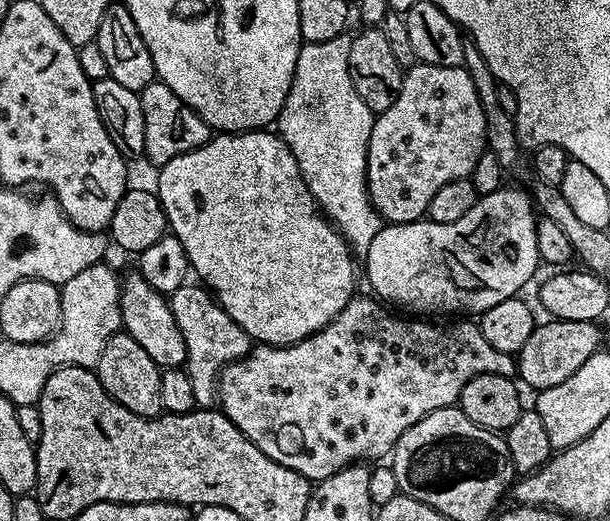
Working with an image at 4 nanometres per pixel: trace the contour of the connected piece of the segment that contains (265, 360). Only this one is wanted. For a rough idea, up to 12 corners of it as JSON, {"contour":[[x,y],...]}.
{"contour":[[352,297],[252,346],[217,403],[312,481],[390,456],[478,375],[474,322]]}

